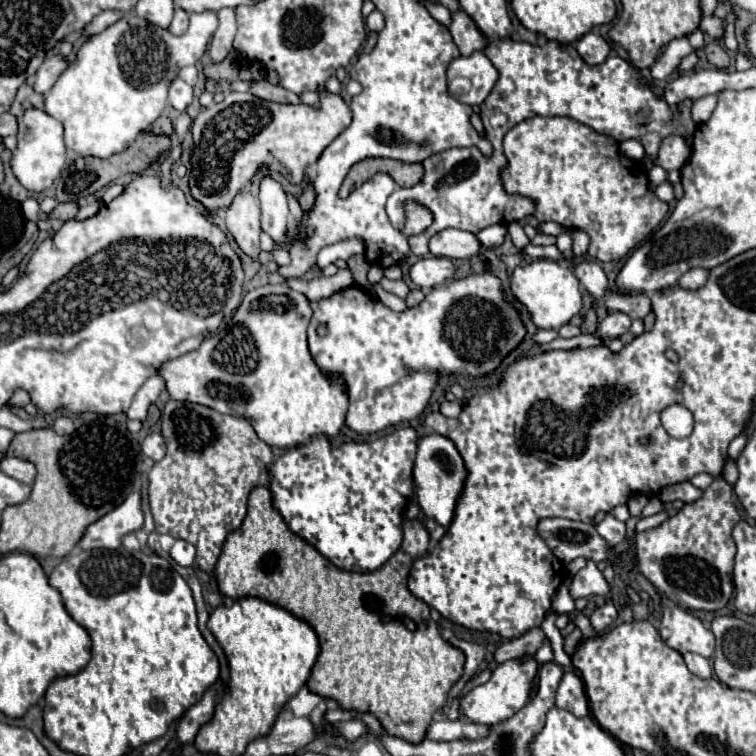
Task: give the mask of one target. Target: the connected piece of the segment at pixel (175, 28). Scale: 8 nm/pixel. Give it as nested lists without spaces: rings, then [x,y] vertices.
[[[176,10],[174,12],[174,20],[172,20],[172,24],[170,24],[170,32],[172,34],[176,34],[176,36],[180,36],[180,34],[184,34],[186,32],[186,28],[188,28],[188,14],[184,12],[184,10]]]

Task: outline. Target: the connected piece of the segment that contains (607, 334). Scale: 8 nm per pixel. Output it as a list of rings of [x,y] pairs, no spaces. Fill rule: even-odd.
[[[612,312],[598,324],[594,336],[600,340],[612,340],[620,338],[628,328],[630,328],[630,318],[622,312]]]

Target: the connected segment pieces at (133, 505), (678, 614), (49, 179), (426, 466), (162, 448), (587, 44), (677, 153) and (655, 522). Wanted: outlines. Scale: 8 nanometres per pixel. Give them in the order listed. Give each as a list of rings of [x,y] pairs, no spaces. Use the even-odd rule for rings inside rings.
[[[134,490],[114,512],[106,514],[102,520],[94,522],[86,536],[80,540],[78,548],[92,550],[92,548],[106,548],[114,550],[122,546],[122,538],[130,532],[138,532],[144,524],[142,514],[142,494],[140,490]]]
[[[662,600],[662,622],[660,622],[660,636],[662,640],[678,650],[684,652],[696,652],[704,658],[710,658],[714,654],[714,634],[702,626],[702,622],[686,612],[680,606],[670,604],[668,600]]]
[[[28,108],[20,120],[18,130],[18,150],[12,158],[12,170],[20,184],[28,190],[40,192],[52,186],[52,182],[60,176],[60,168],[66,164],[66,146],[64,146],[64,126],[46,114],[40,108]]]
[[[430,434],[418,442],[418,454],[414,464],[414,484],[418,488],[416,490],[418,504],[426,516],[434,518],[444,528],[448,528],[454,518],[454,504],[462,492],[464,478],[466,478],[466,468],[462,464],[462,458],[458,456],[458,450],[450,440],[438,434]]]
[[[148,434],[142,442],[142,452],[152,460],[162,460],[166,454],[166,444],[162,434]]]
[[[588,32],[586,36],[582,36],[574,46],[576,46],[580,58],[590,66],[602,64],[612,50],[610,44],[600,34],[594,34],[594,32]]]
[[[672,134],[660,142],[656,158],[644,156],[642,162],[644,162],[646,170],[650,170],[652,166],[662,166],[664,170],[680,170],[686,164],[688,156],[690,156],[688,144],[682,140],[682,136]]]
[[[671,509],[667,512],[660,512],[654,516],[642,517],[644,519],[641,519],[636,525],[635,528],[636,534],[659,526],[668,518],[677,514],[678,511],[679,511],[678,509]]]

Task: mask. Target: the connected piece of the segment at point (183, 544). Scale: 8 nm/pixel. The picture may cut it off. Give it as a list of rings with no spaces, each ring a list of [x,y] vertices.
[[[176,540],[176,544],[170,550],[170,556],[180,564],[180,566],[194,566],[196,560],[196,548],[188,544],[186,540]]]

